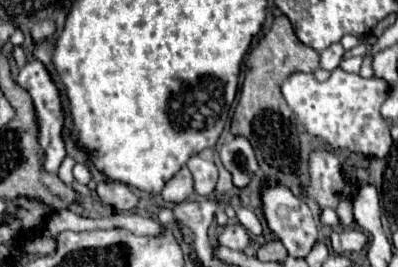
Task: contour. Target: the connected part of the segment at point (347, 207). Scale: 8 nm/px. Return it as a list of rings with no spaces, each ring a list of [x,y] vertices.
[[[343,198],[343,202],[339,202],[339,206],[337,206],[337,214],[339,214],[341,224],[345,224],[345,226],[351,226],[351,224],[355,222],[355,218],[353,218],[353,202],[351,202],[351,198]]]

